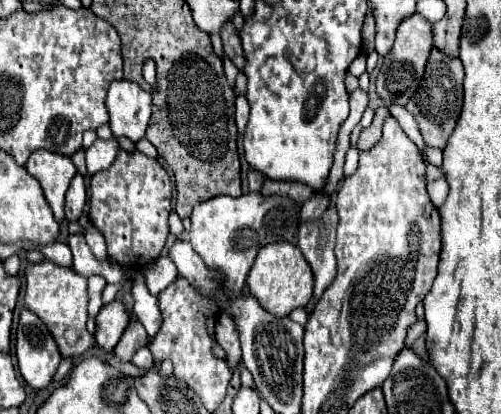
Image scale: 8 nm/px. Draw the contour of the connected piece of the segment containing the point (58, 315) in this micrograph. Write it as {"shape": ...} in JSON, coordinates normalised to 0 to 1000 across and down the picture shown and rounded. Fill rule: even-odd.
{"shape":[[[100,630],[56,640],[48,727],[52,727],[52,742],[60,751],[68,751],[92,780],[92,790],[100,795],[104,814],[116,829],[124,862],[148,867],[192,833],[188,812],[172,800],[172,771],[176,771],[172,669],[156,664],[148,650],[124,645],[124,640],[100,635]]]}

